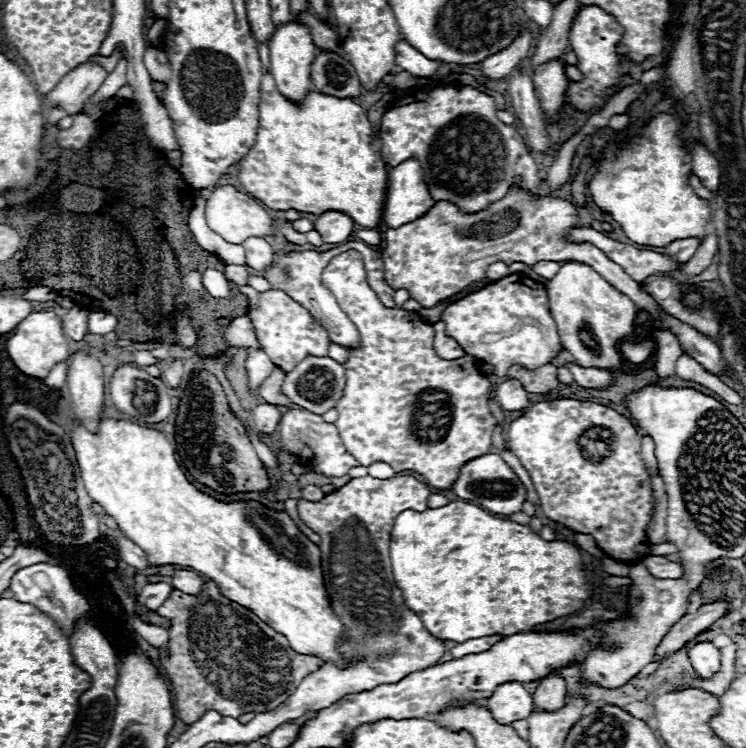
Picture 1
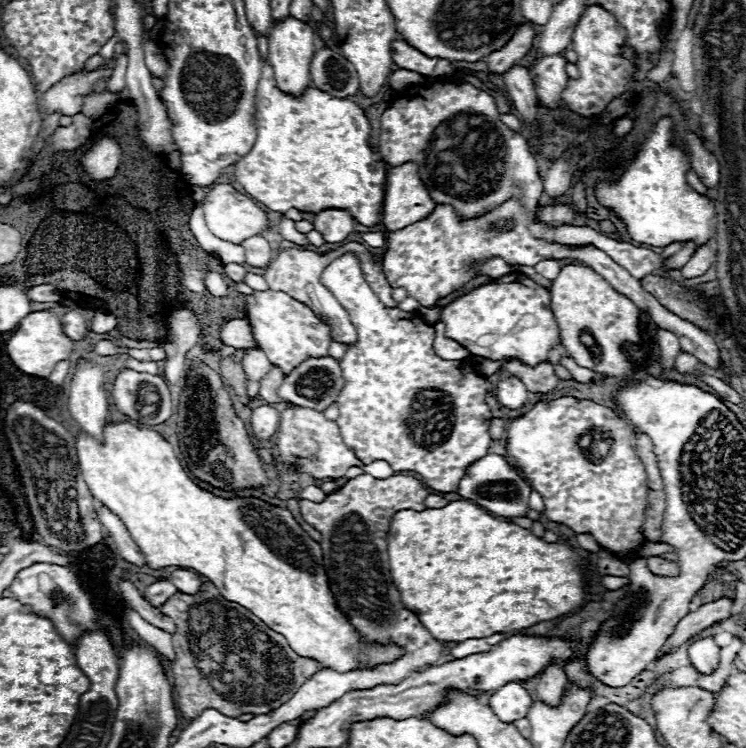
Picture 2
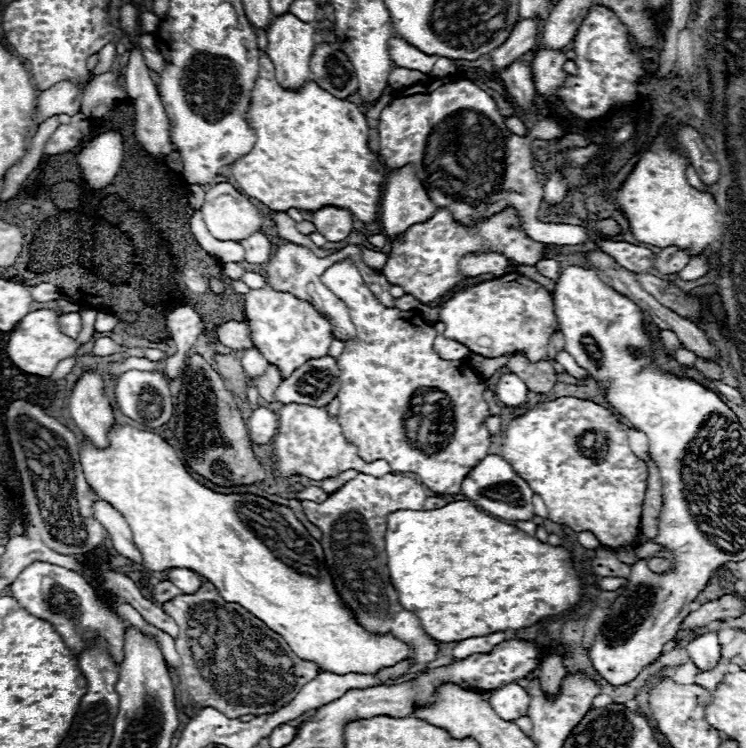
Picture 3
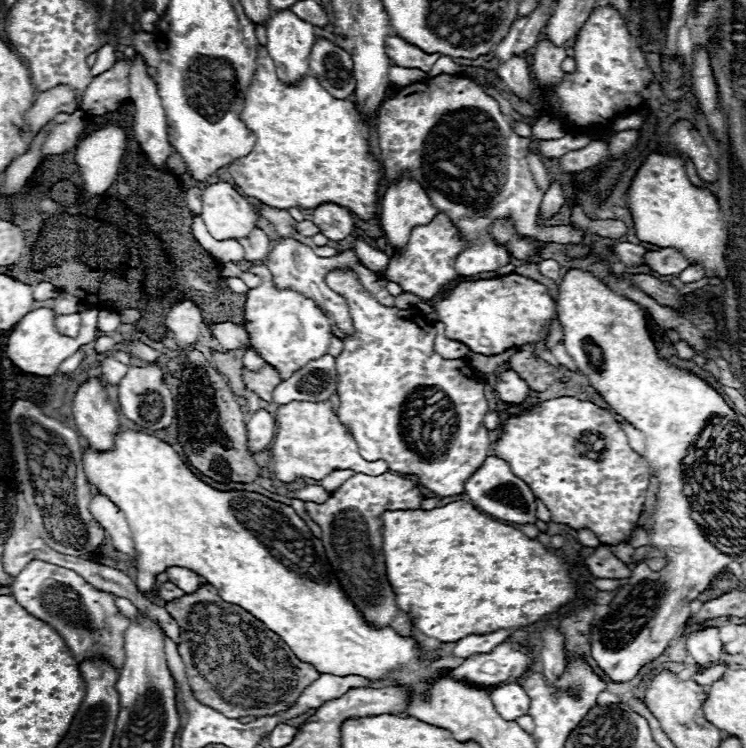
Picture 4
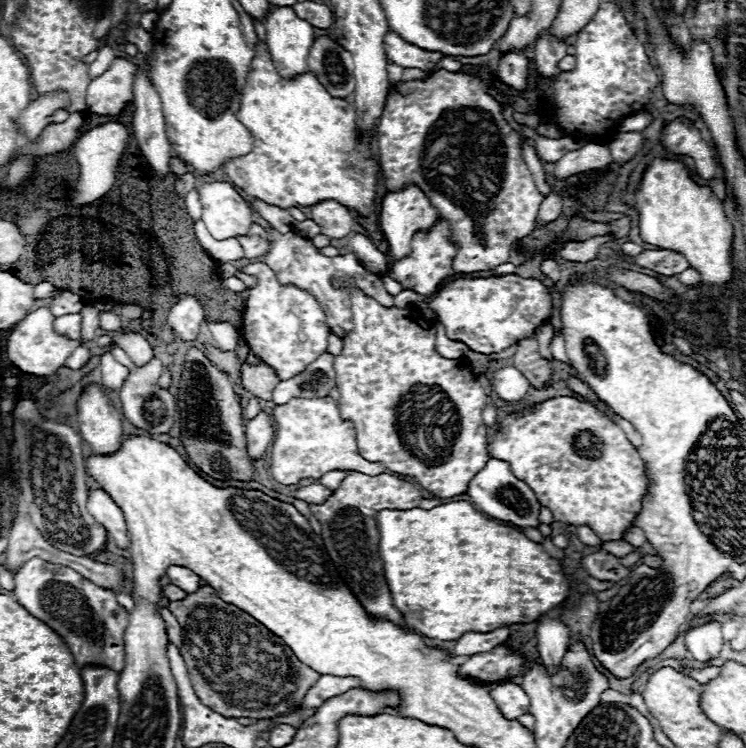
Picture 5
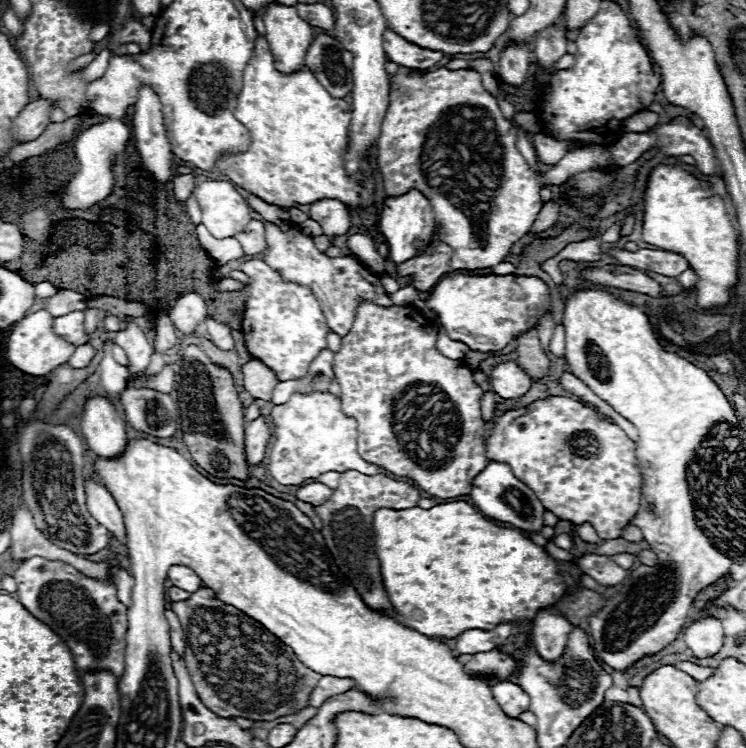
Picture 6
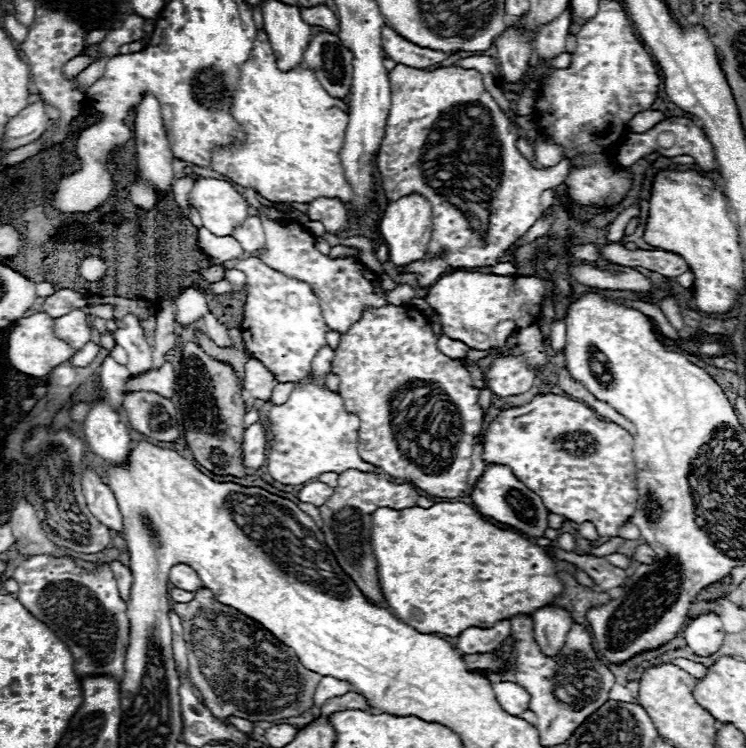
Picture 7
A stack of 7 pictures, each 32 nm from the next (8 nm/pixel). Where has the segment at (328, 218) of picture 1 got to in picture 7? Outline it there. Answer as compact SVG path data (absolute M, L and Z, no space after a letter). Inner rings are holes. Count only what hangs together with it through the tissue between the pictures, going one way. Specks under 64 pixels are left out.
M320 196L308 202L308 218L320 220L326 226L326 232L342 232L348 228L348 210L340 198Z

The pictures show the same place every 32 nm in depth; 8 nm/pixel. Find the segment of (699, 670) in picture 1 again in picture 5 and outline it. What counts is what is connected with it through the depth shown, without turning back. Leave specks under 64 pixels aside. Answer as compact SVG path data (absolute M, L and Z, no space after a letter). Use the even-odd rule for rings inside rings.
M708 620L704 624L692 626L690 630L684 632L686 638L686 646L692 654L694 660L712 660L718 656L718 652L722 650L722 626L716 620Z

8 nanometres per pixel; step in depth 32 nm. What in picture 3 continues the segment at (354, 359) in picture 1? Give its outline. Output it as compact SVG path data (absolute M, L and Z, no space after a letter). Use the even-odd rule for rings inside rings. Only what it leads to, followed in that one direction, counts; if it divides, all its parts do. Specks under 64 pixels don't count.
M346 260L334 264L324 272L322 280L332 292L336 292L336 296L344 300L352 324L356 326L356 338L346 340L344 352L336 358L340 368L338 422L344 428L344 436L358 446L358 456L364 462L386 460L392 472L418 474L420 482L440 496L460 494L462 480L484 456L488 456L490 448L490 432L484 426L486 416L490 416L488 404L484 400L486 382L480 378L480 374L476 374L468 358L442 360L440 356L436 356L432 348L436 338L434 326L430 326L418 310L398 310L382 306L362 282L354 262ZM418 388L438 390L430 390L424 396L416 396Z

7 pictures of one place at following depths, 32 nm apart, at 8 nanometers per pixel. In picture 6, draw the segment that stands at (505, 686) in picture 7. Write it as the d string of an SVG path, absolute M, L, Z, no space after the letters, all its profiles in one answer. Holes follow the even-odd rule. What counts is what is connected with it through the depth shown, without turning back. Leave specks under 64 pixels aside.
M498 682L498 684L494 684L492 694L494 694L496 702L500 704L500 708L512 718L518 718L530 706L530 696L514 682Z

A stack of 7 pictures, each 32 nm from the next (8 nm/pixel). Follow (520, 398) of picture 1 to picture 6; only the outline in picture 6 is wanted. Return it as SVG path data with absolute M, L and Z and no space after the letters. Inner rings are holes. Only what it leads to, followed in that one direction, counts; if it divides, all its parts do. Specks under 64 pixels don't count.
M516 360L498 362L488 374L488 382L492 392L496 392L500 398L518 398L532 386L532 378L518 366Z

